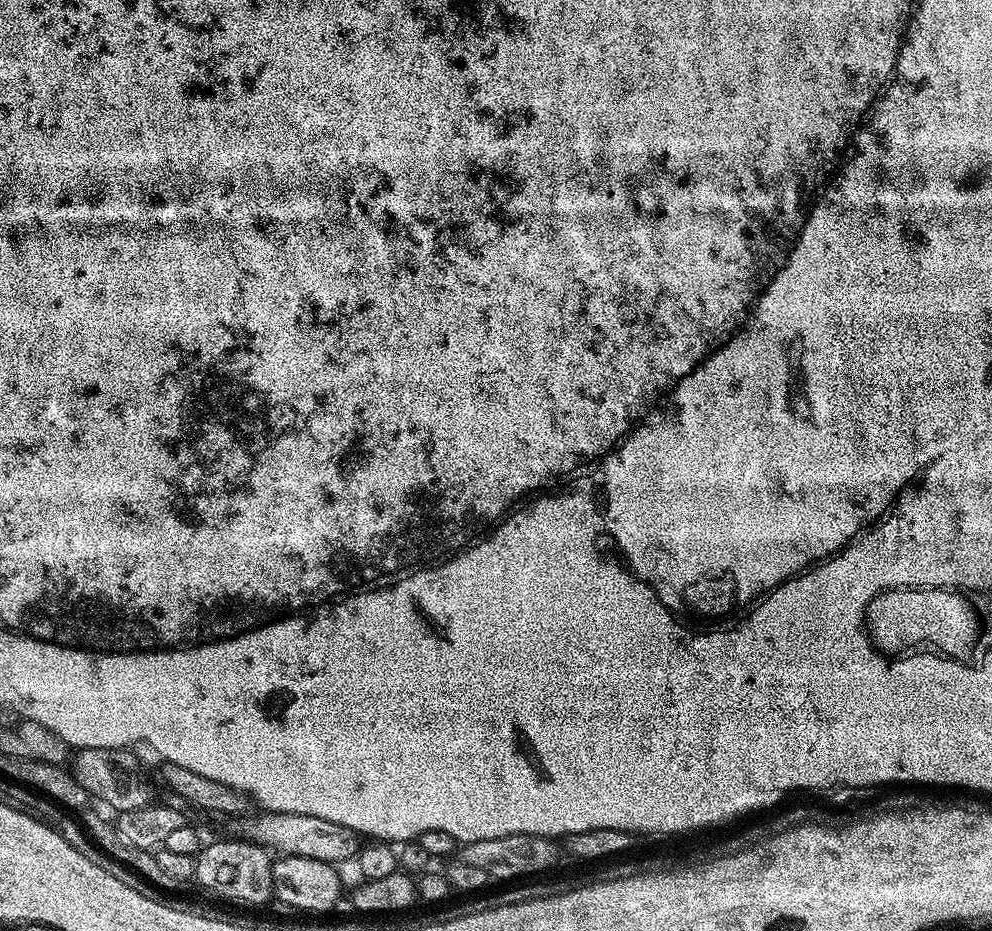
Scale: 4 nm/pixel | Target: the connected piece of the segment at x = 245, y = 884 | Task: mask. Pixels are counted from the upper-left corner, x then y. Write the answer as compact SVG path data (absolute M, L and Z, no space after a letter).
M243 838L236 840L216 840L213 844L205 843L194 860L194 880L197 880L208 892L221 896L224 900L237 900L240 904L264 904L273 899L272 861L273 857L259 845Z

